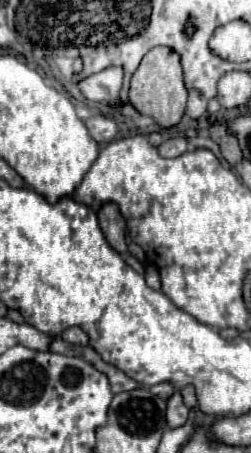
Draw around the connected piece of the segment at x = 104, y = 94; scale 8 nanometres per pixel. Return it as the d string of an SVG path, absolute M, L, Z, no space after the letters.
M108 67L100 73L94 73L86 79L78 81L78 89L88 101L98 101L98 103L110 103L118 105L118 83L116 83L116 73L122 73L120 67Z

